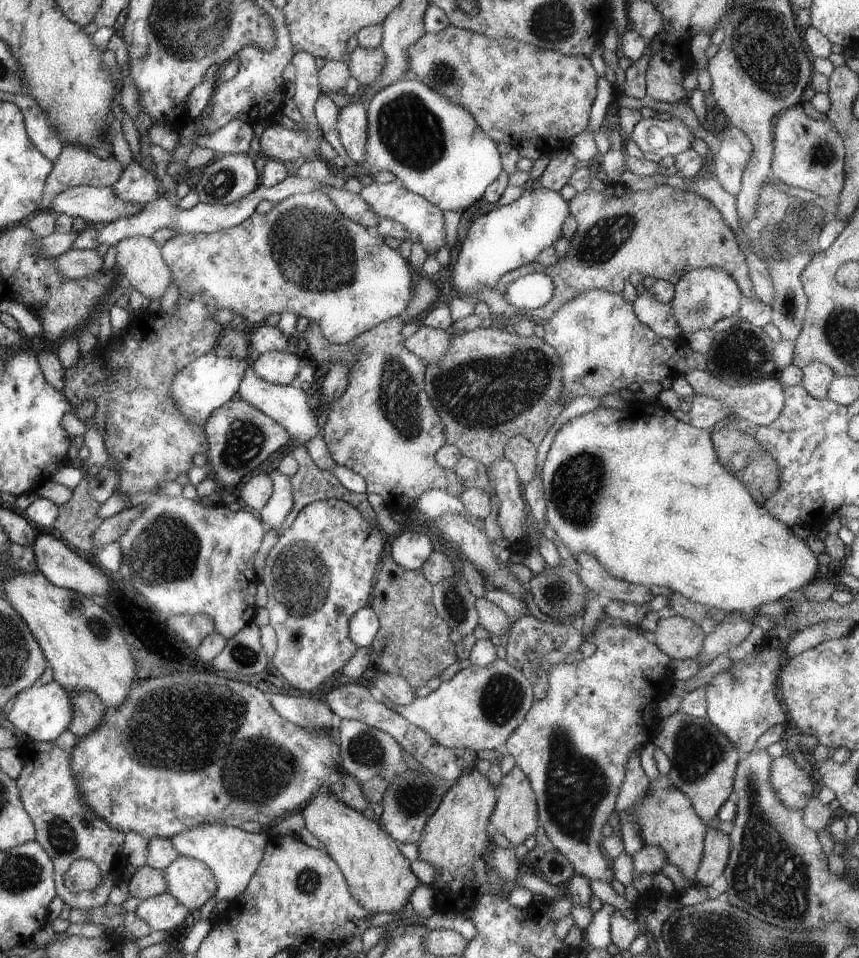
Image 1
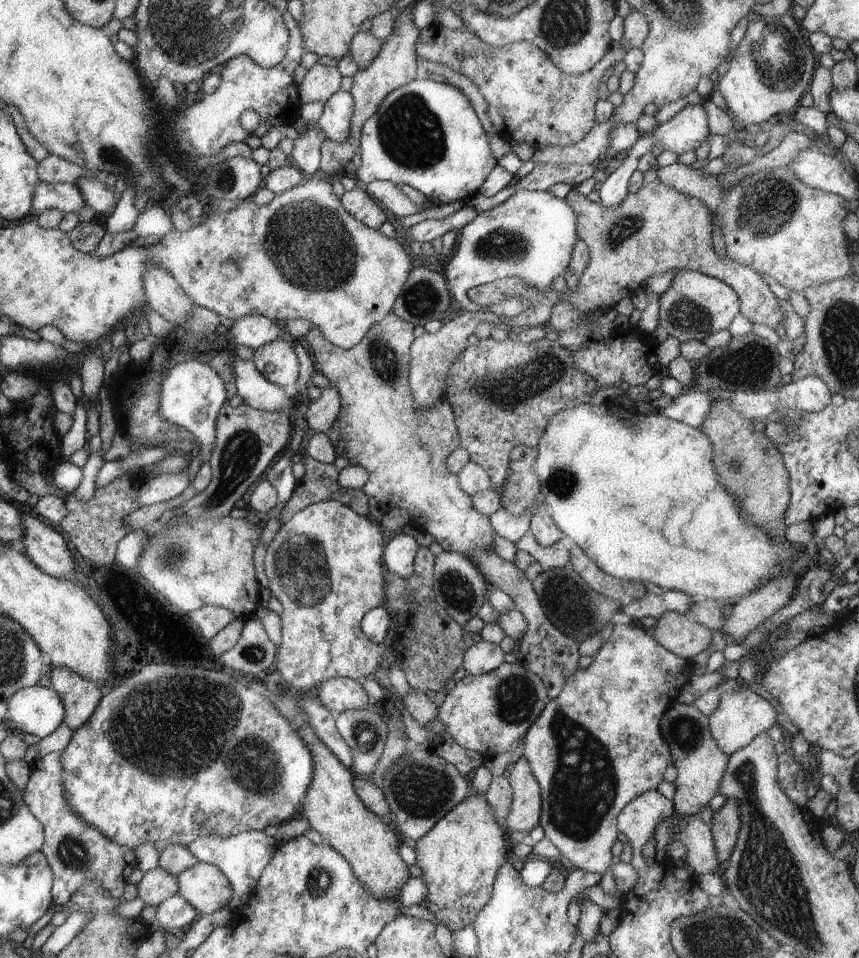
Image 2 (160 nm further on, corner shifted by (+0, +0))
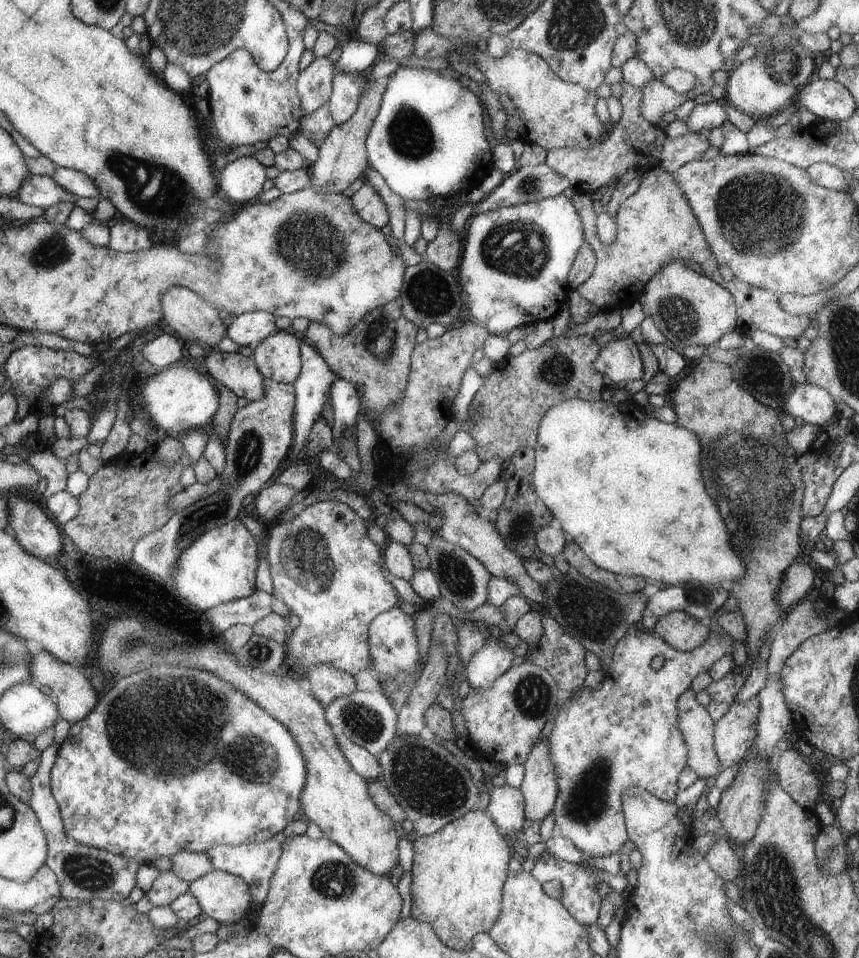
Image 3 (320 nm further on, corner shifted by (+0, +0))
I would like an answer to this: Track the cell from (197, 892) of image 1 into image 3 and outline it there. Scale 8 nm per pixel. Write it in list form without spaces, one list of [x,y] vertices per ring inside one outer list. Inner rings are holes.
[[[213,870],[190,883],[190,892],[203,905],[204,914],[220,925],[233,925],[248,916],[253,903],[251,886],[241,877],[224,871]]]

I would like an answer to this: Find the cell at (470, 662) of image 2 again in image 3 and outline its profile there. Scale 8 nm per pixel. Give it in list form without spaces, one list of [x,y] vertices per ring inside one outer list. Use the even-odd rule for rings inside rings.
[[[494,639],[490,640],[469,662],[468,684],[473,689],[487,691],[514,664],[514,657],[511,649],[499,646]]]

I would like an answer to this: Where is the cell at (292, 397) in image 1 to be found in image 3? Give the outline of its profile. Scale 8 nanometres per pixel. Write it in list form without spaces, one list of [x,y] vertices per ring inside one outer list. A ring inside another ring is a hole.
[[[219,348],[207,352],[201,366],[214,382],[229,388],[238,398],[255,401],[264,396],[266,380],[260,376],[258,365],[252,356],[239,352],[227,353]]]

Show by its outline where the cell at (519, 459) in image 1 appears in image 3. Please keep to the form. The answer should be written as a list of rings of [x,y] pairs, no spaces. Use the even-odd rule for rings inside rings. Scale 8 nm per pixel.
[[[523,448],[515,452],[506,464],[504,474],[500,478],[507,484],[507,493],[504,502],[496,510],[495,528],[502,537],[505,545],[515,552],[523,561],[539,558],[540,550],[537,547],[537,532],[544,525],[549,525],[553,515],[536,494],[531,483],[535,469],[536,450]]]

